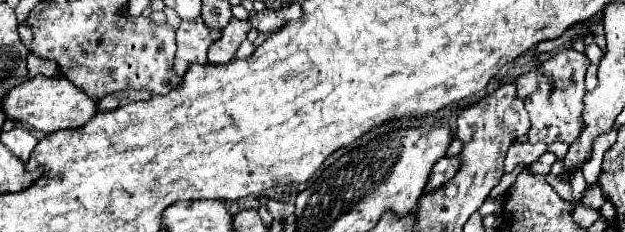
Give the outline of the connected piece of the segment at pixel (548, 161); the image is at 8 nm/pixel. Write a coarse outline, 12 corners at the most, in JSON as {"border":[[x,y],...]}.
{"border":[[544,153],[530,165],[532,173],[548,175],[550,167],[560,161],[554,153]]}

